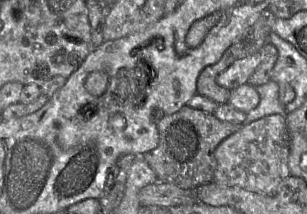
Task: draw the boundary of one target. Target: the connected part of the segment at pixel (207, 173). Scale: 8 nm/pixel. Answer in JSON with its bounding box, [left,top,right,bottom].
[141,104,243,190]

